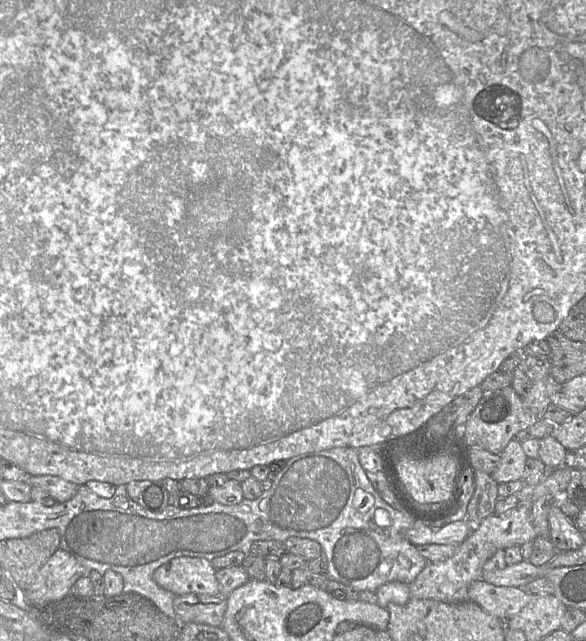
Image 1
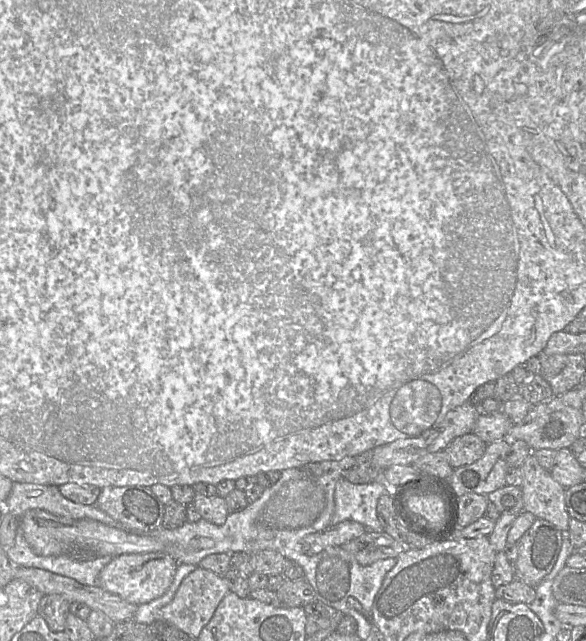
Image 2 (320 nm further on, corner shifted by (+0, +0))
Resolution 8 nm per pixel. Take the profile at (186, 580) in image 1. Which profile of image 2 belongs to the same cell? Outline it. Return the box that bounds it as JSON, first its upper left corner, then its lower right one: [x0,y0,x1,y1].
[98,552,178,605]

